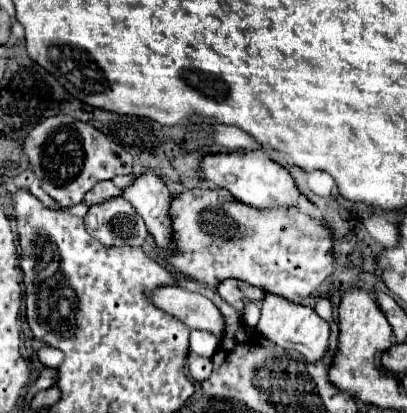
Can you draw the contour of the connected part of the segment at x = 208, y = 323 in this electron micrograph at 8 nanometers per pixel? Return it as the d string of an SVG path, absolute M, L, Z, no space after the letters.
M169 283L147 293L151 303L175 319L183 321L189 329L203 329L217 337L225 331L225 321L219 309L203 295L183 289L179 283Z

